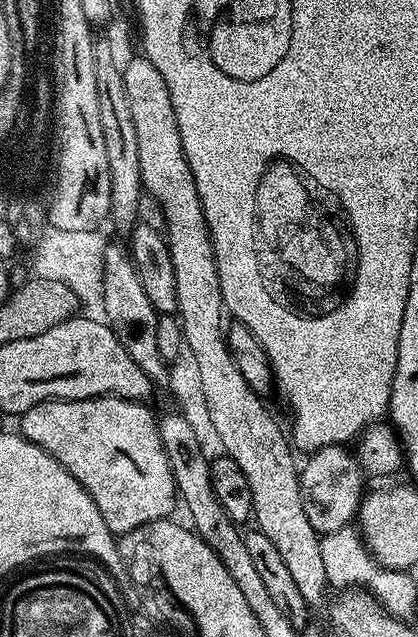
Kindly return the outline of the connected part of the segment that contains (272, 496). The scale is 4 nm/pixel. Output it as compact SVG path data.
M143 55L125 62L123 79L138 139L142 185L145 192L151 194L162 207L167 223L164 233L168 239L177 284L176 315L182 326L183 342L192 348L197 358L211 422L223 440L227 456L232 457L238 467L242 467L246 480L250 482L255 528L260 529L262 535L267 535L274 547L278 547L290 575L294 575L294 584L298 586L302 599L309 607L316 607L330 593L326 563L322 563L322 537L314 531L314 527L310 527L310 519L306 519L306 511L302 508L297 454L290 444L285 426L283 429L276 422L275 415L263 402L265 400L242 377L229 353L222 323L222 315L226 310L212 237L205 223L197 184L182 147L169 87L158 67Z

